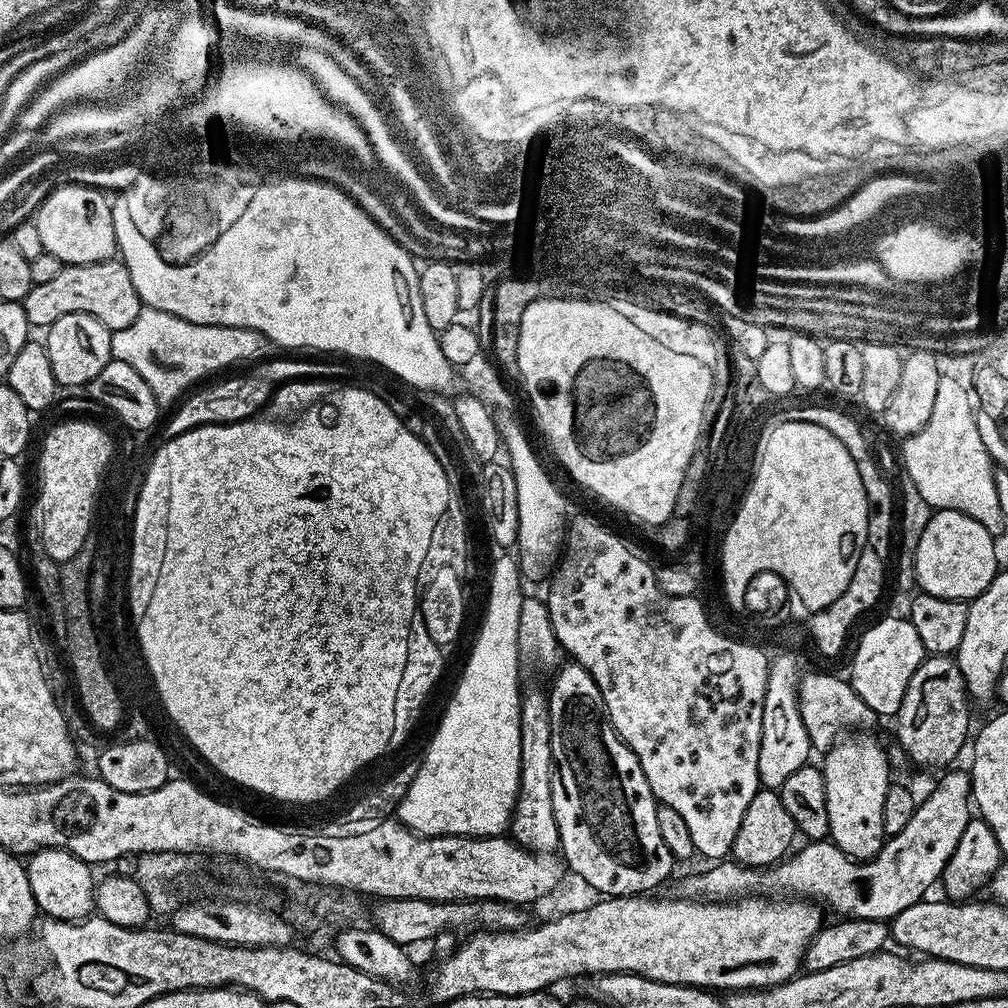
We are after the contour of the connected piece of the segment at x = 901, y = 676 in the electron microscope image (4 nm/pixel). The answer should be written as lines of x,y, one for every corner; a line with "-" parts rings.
892,616
889,620
880,620
873,628
864,632
864,637
856,644
856,653
852,656
852,676
850,683
853,690
870,706
877,717
895,717
902,706
902,698
906,694
906,686
910,686
910,678
914,678
914,670
926,658
922,638
918,638
918,630
914,630
911,620

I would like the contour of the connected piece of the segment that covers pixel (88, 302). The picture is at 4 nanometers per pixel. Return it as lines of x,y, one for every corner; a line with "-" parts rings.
113,258
93,264
70,264
58,270
50,282
33,284
30,294
23,300
26,318
33,329
47,330
58,318
66,314
90,314
114,333
130,326
141,310
140,295
130,282
130,270
123,260

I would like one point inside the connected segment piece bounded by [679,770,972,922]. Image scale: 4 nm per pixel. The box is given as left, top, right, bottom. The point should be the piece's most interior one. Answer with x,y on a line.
910,863

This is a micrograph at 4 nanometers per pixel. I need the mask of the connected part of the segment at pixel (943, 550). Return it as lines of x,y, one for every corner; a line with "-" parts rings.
949,508
933,511
926,530
922,530
922,538
916,547
916,582
923,591
938,598
950,598
951,600
963,600
970,602
978,594
990,586
990,582
996,577
998,565
996,565
996,544
993,533
986,530
974,518
970,518
961,512
955,512

